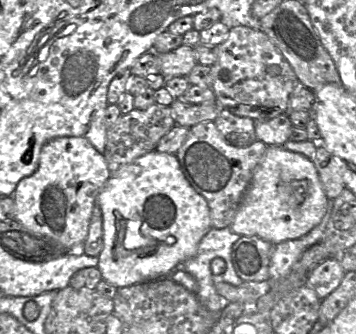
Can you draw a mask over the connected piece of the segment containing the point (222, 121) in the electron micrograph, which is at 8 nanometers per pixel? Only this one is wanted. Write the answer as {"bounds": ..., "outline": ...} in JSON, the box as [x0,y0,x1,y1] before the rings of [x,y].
{"bounds":[214,109,255,147],"outline":[[[222,109],[214,123],[224,139],[236,147],[246,147],[255,142],[255,121]]]}

